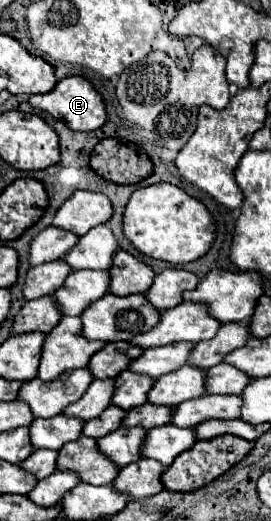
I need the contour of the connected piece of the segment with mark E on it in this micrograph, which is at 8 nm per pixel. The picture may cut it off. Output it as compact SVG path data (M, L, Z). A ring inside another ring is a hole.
M64 77L46 95L30 95L28 103L36 109L42 109L42 111L50 113L54 119L64 121L66 127L72 129L72 131L94 131L94 129L102 127L104 121L106 121L106 111L104 111L102 97L90 85L90 81L86 81L84 77Z

